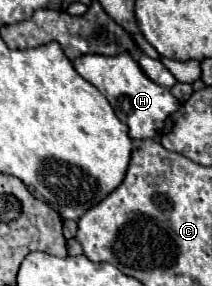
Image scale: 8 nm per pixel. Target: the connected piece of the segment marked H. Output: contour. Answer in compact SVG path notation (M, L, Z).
M118 53L114 57L106 55L82 55L74 61L76 71L90 81L116 109L116 117L128 125L132 139L154 139L160 135L160 127L164 127L164 119L176 111L180 105L178 99L162 85L154 83L144 75L140 65L132 59L132 55Z

